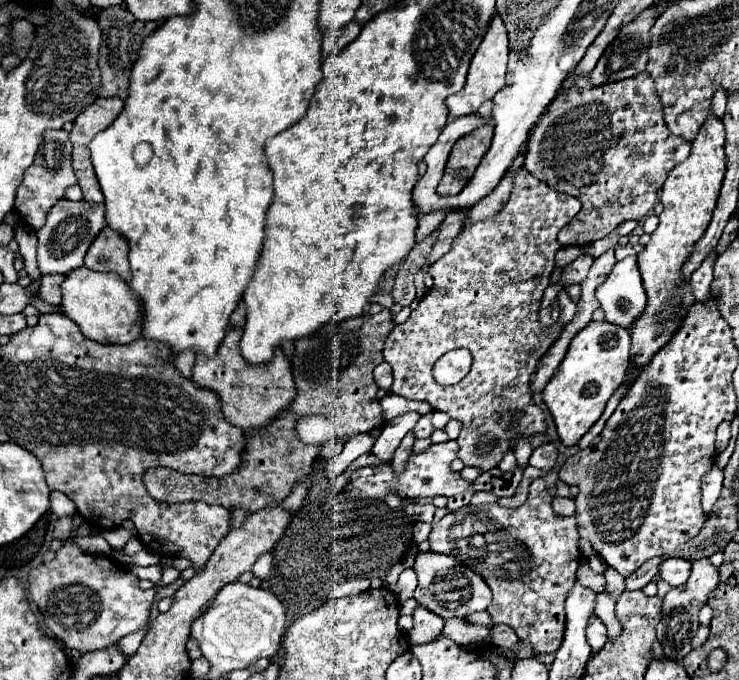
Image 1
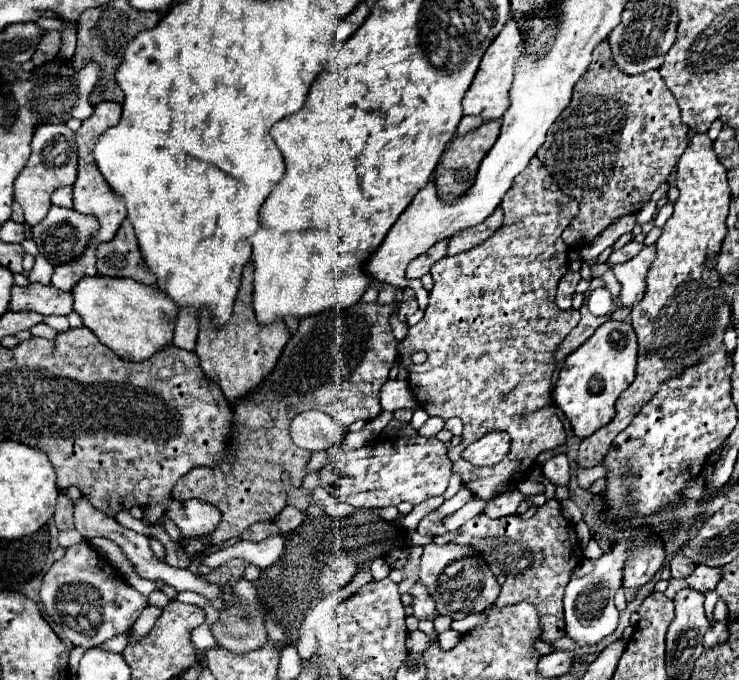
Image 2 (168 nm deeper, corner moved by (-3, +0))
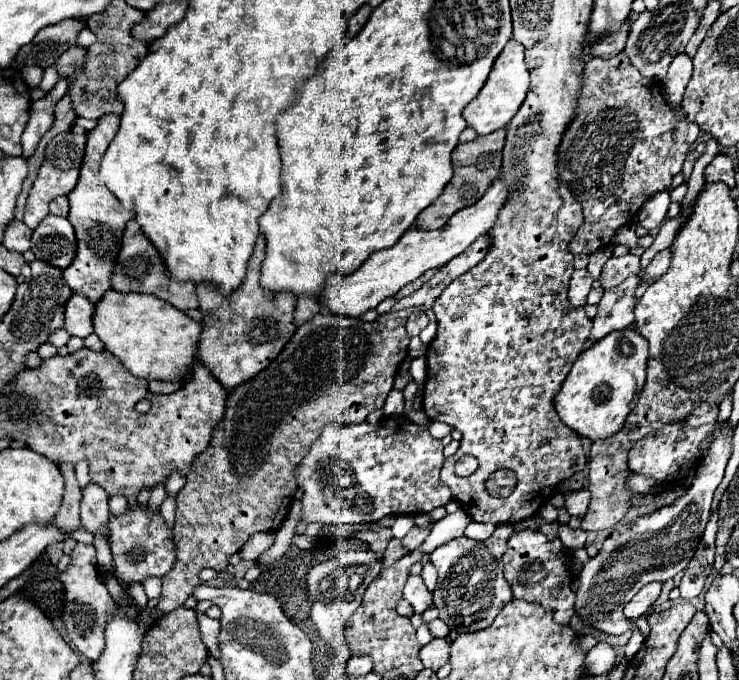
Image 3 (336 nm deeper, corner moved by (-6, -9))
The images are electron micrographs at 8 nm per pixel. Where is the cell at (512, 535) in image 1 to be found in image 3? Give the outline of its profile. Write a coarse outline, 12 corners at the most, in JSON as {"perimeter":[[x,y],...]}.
{"perimeter":[[513,532],[503,552],[513,598],[569,624],[575,602],[559,538]]}

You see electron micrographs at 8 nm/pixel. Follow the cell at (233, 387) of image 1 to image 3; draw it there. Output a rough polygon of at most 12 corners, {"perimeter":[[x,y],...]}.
{"perimeter":[[265,238],[229,298],[197,286],[197,358],[227,392],[297,330],[295,298],[259,286]]}

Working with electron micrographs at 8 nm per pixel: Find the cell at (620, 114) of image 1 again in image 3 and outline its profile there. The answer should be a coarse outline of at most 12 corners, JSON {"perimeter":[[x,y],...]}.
{"perimeter":[[627,54],[591,58],[557,146],[585,222],[609,246],[669,188],[699,126]]}

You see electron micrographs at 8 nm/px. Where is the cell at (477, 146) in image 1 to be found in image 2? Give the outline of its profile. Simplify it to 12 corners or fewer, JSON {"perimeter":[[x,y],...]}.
{"perimeter":[[486,121],[454,137],[434,173],[450,203],[474,185],[480,161],[500,135]]}

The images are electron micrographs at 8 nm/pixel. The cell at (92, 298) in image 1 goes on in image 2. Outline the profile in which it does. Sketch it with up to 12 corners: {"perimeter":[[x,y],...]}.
{"perimeter":[[84,277],[74,311],[118,357],[172,343],[178,307],[132,279]]}

